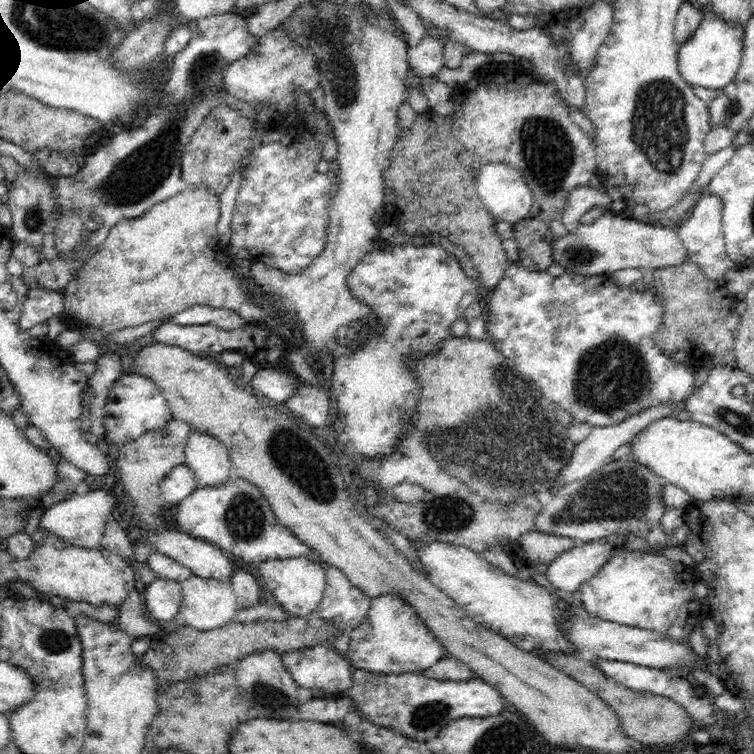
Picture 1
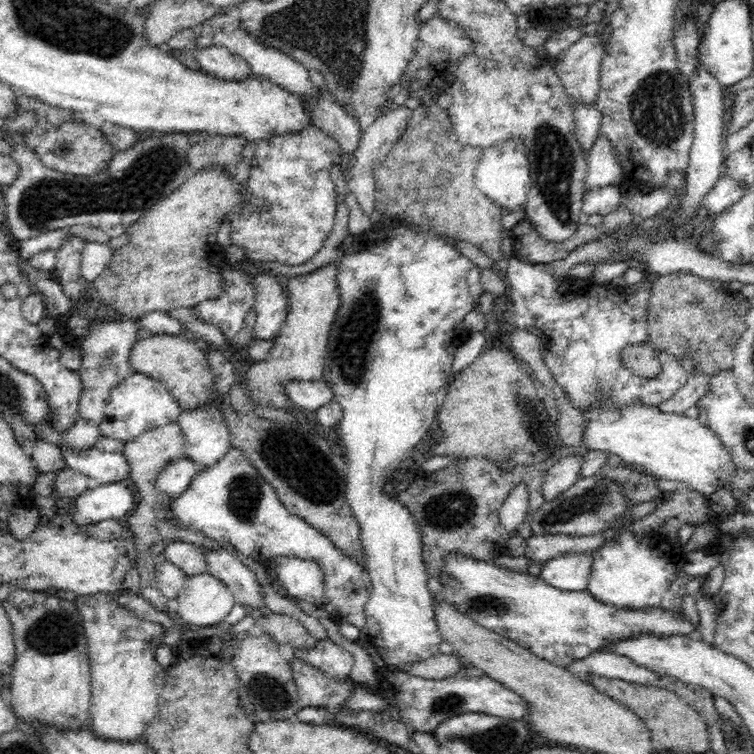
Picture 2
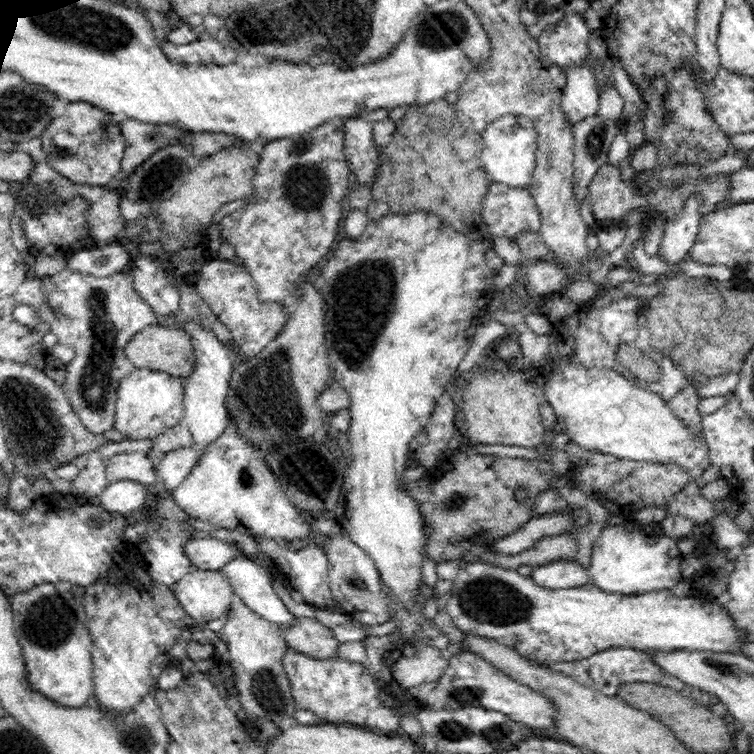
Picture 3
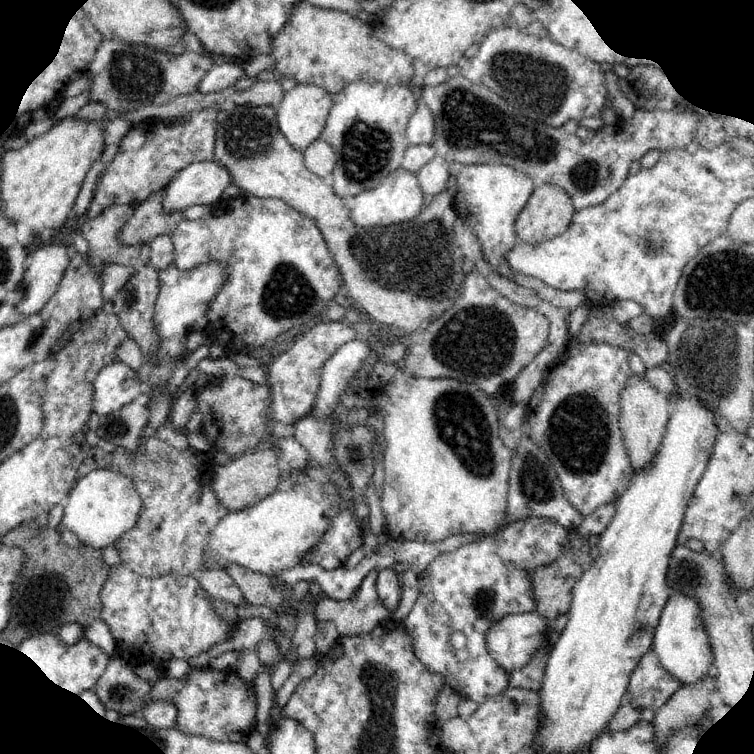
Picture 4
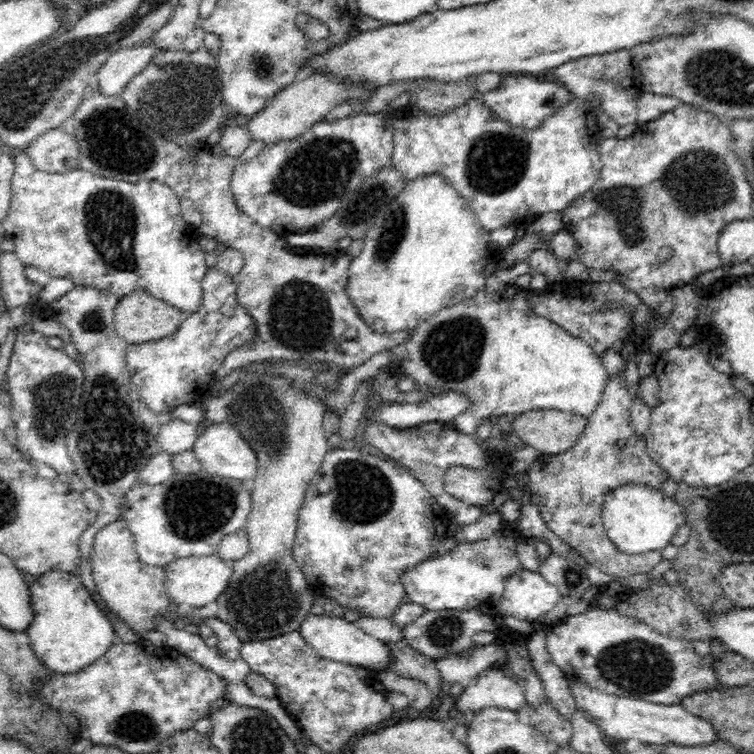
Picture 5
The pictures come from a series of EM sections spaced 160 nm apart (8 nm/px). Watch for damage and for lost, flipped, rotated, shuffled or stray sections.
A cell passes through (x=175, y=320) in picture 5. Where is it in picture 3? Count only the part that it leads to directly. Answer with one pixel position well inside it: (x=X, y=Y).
(x=159, y=348)

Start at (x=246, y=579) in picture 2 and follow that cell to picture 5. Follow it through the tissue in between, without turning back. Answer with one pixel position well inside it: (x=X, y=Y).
(x=332, y=637)

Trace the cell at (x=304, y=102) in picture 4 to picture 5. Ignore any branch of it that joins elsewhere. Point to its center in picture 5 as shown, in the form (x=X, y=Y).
(x=194, y=583)

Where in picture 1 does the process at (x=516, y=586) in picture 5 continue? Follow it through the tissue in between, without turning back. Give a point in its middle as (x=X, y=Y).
(x=579, y=564)

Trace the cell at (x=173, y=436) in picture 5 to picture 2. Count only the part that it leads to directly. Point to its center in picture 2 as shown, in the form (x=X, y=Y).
(x=177, y=477)

